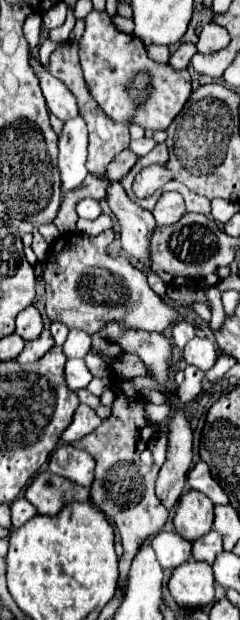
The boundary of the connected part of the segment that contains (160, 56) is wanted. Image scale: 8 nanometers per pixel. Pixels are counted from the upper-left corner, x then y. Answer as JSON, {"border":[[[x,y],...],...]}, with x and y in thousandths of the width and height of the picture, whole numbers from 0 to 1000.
{"border":[[[625,73],[608,76],[617,92],[646,100],[700,102],[708,82],[696,74]]]}

